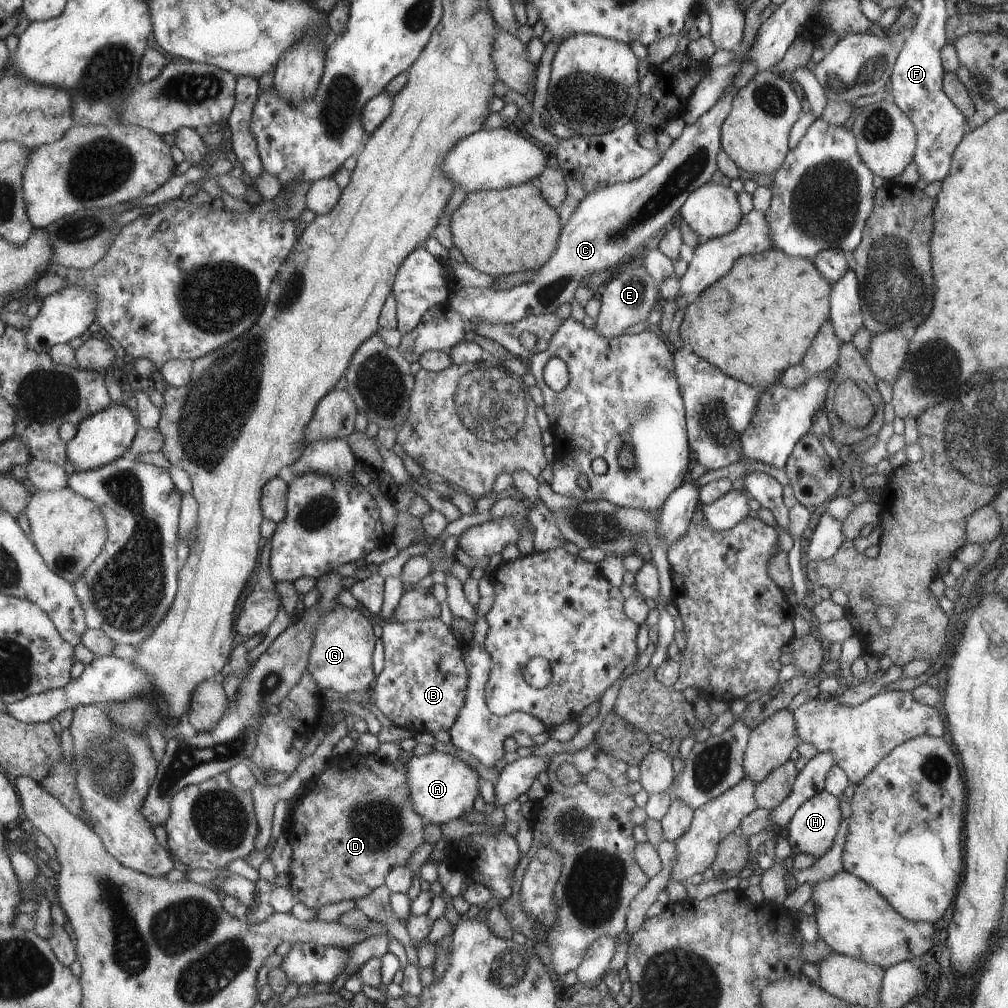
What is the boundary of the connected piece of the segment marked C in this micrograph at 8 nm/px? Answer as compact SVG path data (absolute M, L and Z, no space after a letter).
M731 84L730 87L726 87L726 90L724 91L724 94L720 96L720 98L716 101L716 104L712 106L708 112L705 112L698 120L696 120L695 123L692 123L691 125L685 125L684 130L682 131L682 134L672 143L672 146L670 146L670 149L665 153L665 155L661 156L661 159L648 171L646 174L643 174L639 179L631 180L628 182L622 181L621 183L614 183L613 185L607 185L603 189L598 189L597 191L591 192L590 194L587 194L581 201L580 204L575 208L575 211L572 213L572 216L565 222L566 226L564 229L562 229L561 236L560 236L560 242L557 246L557 252L553 254L552 257L549 258L548 261L545 262L544 266L541 266L539 269L536 270L535 274L533 275L533 278L530 282L512 287L511 289L501 291L501 290L494 290L492 288L490 289L480 289L480 288L470 288L466 289L466 292L480 292L482 296L486 296L486 302L482 302L482 304L486 304L486 308L478 308L478 312L476 312L476 316L482 316L484 318L484 321L490 321L491 323L513 323L518 322L524 317L530 316L530 315L541 315L546 313L554 313L556 312L559 305L561 305L564 302L572 302L574 300L574 293L576 292L576 289L578 286L582 285L583 278L586 275L592 274L593 272L600 272L601 270L604 270L605 268L612 267L614 264L618 264L618 260L620 258L625 257L628 253L631 253L634 249L637 249L638 247L644 246L646 242L652 236L654 236L654 232L656 230L662 230L662 228L666 227L666 224L676 216L676 212L680 210L680 206L683 206L685 202L688 200L690 196L694 192L696 192L697 189L700 189L702 185L705 185L708 181L710 181L710 178L713 177L713 174L717 172L717 154L720 153L721 150L721 129L724 126L724 122L726 120L726 117L729 116L731 113L731 110L733 108L733 98L737 94L738 88L733 84Z

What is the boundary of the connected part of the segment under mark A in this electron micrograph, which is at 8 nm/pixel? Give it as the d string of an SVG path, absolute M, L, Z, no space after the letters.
M433 750L421 756L414 755L406 768L415 811L422 818L429 818L432 824L441 825L462 816L472 808L478 796L478 772L452 753Z

